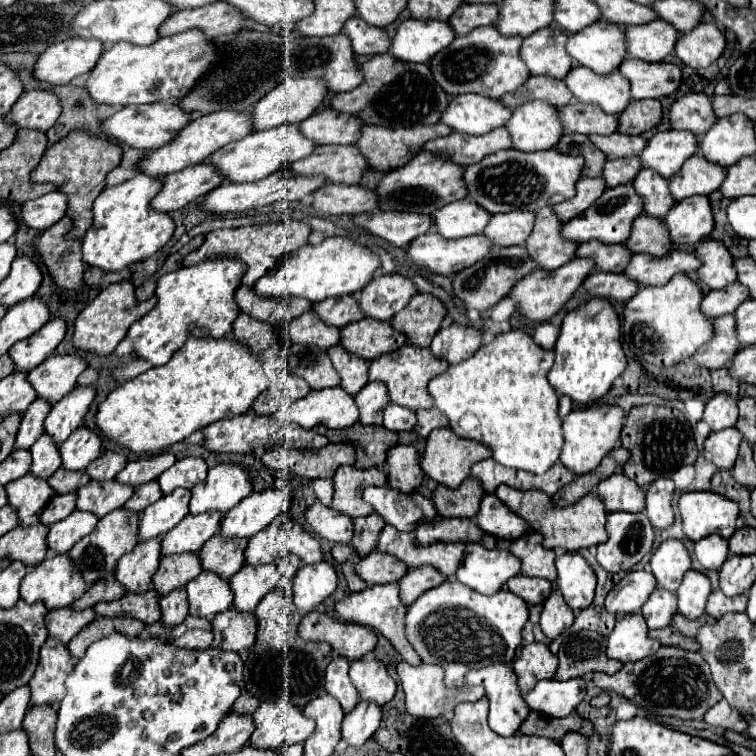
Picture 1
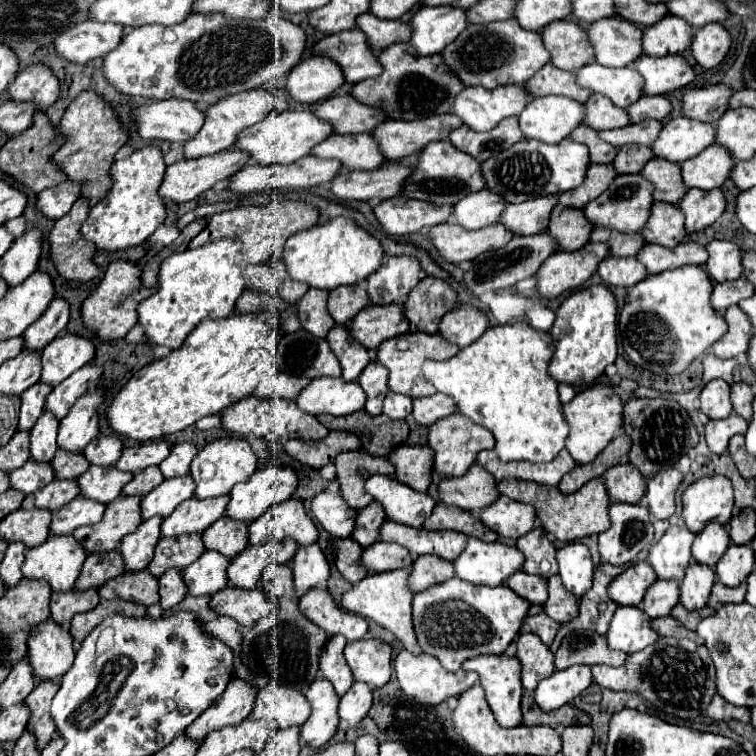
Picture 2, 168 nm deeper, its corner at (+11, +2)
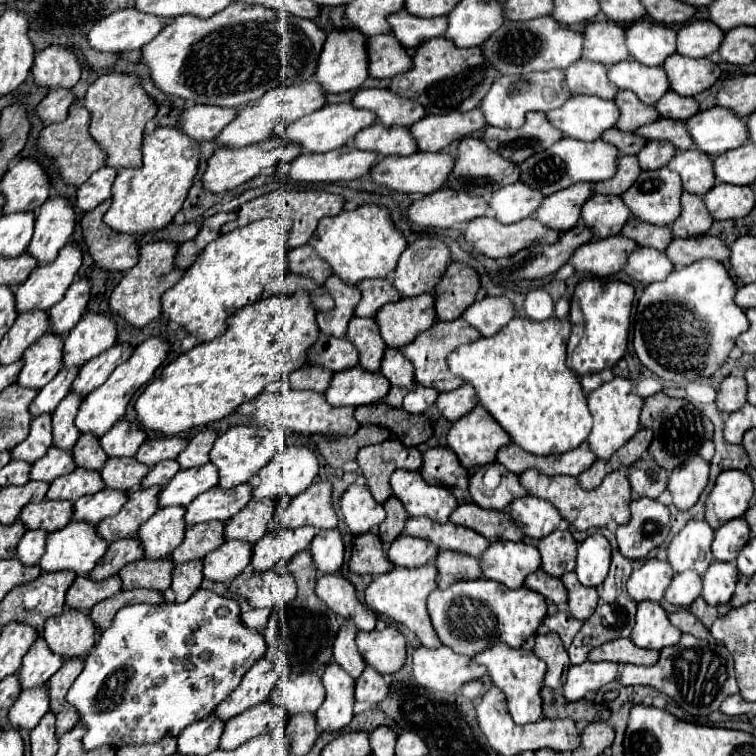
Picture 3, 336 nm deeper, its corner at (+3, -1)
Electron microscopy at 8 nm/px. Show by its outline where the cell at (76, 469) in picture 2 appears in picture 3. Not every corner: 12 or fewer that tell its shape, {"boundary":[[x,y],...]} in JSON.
{"boundary":[[81,436],[73,446],[77,468],[99,472],[107,456],[97,438]]}

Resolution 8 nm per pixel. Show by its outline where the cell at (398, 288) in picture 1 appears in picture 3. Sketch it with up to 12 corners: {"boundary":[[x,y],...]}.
{"boundary":[[439,238],[405,248],[393,272],[401,298],[431,294],[449,264]]}

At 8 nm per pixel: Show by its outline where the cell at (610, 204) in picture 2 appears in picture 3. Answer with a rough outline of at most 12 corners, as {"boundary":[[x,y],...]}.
{"boundary":[[641,172],[621,194],[631,218],[669,226],[681,212],[681,180]]}

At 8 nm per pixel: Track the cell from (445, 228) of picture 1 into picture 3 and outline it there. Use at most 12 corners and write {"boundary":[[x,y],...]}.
{"boundary":[[517,182],[493,192],[495,220],[511,224],[529,218],[541,202]]}

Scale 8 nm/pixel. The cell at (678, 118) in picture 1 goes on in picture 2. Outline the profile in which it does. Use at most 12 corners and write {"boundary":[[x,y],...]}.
{"boundary":[[723,83],[685,89],[683,113],[717,123],[733,89]]}

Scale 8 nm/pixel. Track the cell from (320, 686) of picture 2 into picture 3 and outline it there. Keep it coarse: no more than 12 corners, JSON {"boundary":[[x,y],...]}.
{"boundary":[[337,664],[321,676],[319,732],[339,732],[353,718],[355,682]]}

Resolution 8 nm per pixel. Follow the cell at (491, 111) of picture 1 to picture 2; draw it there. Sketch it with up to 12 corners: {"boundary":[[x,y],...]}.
{"boundary":[[523,85],[465,87],[453,113],[475,131],[519,115]]}

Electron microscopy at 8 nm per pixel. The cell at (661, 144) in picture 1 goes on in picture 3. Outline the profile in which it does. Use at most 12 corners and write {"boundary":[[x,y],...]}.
{"boundary":[[725,108],[691,116],[685,130],[709,156],[745,144],[745,124]]}

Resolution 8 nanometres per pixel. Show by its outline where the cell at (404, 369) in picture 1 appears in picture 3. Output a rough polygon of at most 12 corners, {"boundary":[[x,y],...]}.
{"boundary":[[437,320],[401,354],[417,386],[459,388],[445,358],[481,336],[465,320]]}

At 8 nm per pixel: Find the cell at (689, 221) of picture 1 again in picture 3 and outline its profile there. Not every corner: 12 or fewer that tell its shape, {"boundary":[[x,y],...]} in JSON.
{"boundary":[[715,184],[703,196],[713,220],[747,216],[749,186]]}

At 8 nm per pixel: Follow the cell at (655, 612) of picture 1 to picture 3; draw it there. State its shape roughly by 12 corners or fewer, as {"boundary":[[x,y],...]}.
{"boundary":[[675,574],[663,598],[689,606],[701,594],[701,578]]}

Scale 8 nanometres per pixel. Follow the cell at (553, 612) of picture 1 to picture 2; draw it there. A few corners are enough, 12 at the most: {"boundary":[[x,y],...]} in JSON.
{"boundary":[[549,577],[545,613],[559,623],[577,617],[577,597]]}

